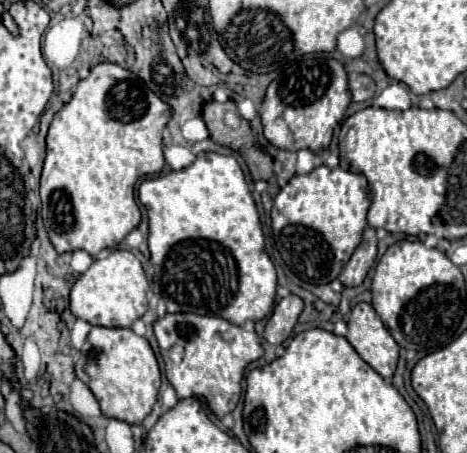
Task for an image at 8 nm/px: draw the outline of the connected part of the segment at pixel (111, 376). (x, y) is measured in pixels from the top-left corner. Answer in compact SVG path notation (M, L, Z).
M92 326L76 362L76 376L96 396L104 416L128 424L140 424L150 414L160 388L160 368L148 340L130 328Z

